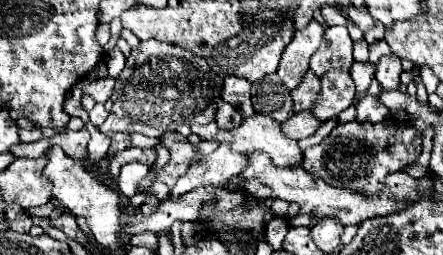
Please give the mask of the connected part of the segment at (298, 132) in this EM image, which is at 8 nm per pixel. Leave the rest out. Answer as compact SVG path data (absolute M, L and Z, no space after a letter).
M296 112L290 116L290 120L284 120L282 124L282 130L284 130L284 136L292 138L292 140L300 140L300 138L306 138L306 136L312 136L316 130L318 130L320 122L316 122L308 112Z

